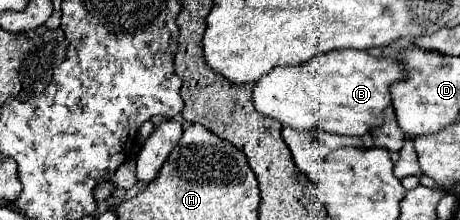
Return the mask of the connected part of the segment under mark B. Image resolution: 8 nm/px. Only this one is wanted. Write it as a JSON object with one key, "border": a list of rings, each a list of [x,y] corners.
{"border":[[[333,50],[323,52],[295,68],[273,68],[255,84],[253,102],[261,114],[271,116],[283,126],[291,126],[301,132],[319,130],[341,136],[365,136],[367,132],[383,124],[383,110],[391,104],[389,86],[399,80],[405,80],[405,76],[407,74],[403,66],[393,58],[375,58],[365,50]]]}

